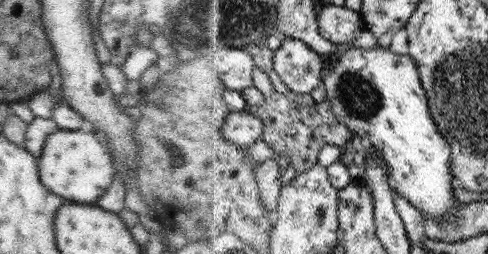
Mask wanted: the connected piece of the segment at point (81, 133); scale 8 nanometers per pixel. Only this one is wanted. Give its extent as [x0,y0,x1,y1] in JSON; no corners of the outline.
[37,129,115,204]

